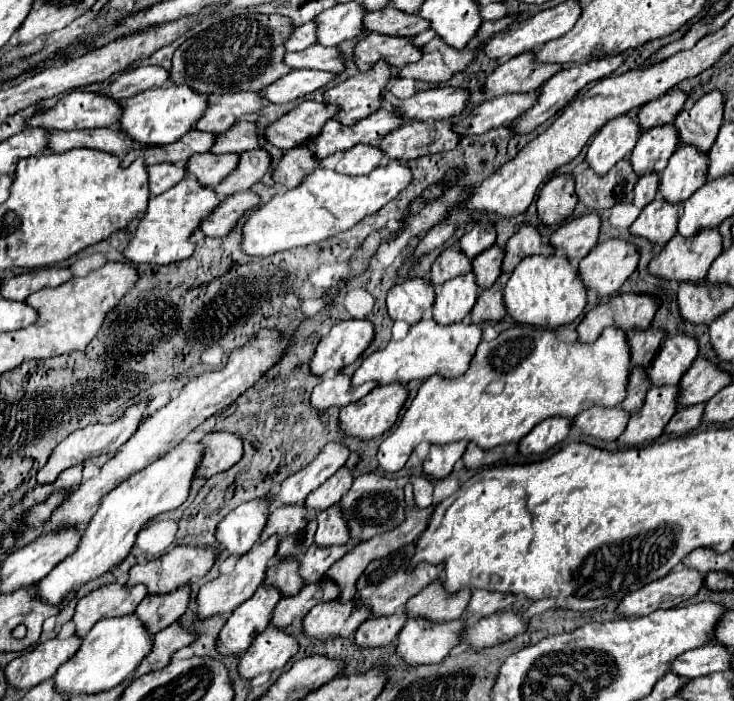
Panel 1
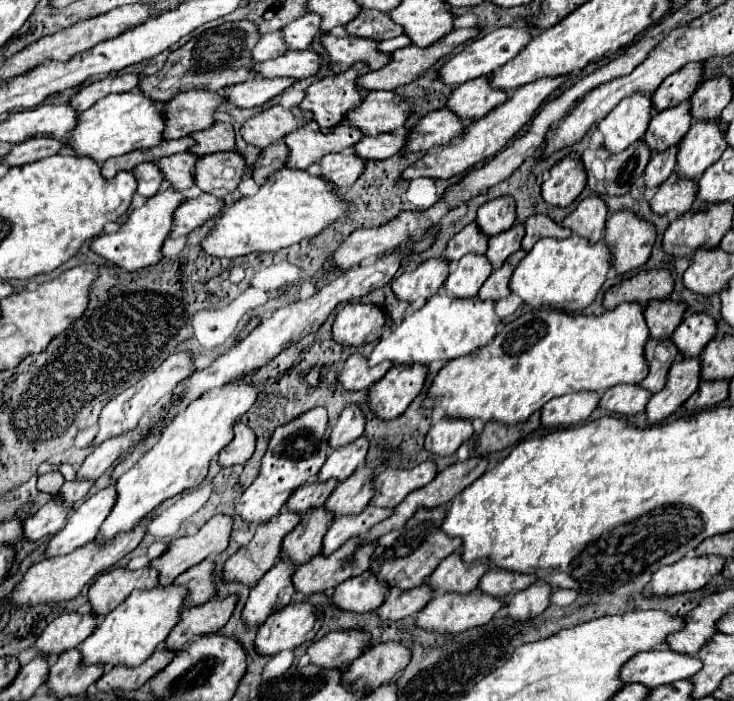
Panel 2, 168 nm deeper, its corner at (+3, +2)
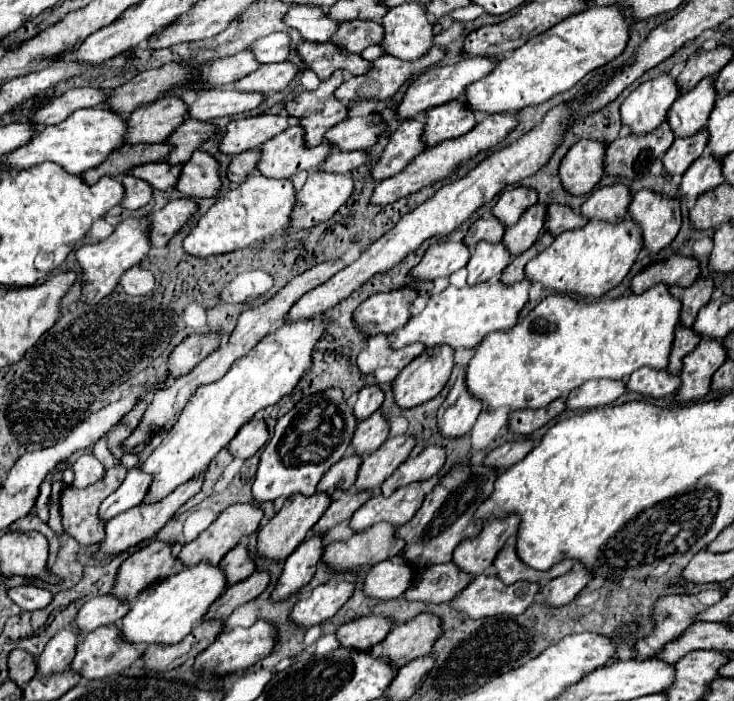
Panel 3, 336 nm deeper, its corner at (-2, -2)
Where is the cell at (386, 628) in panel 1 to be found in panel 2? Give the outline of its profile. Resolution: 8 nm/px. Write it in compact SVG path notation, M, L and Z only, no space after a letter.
M419 586L413 590L399 590L399 588L391 588L389 594L385 596L385 602L381 608L377 608L377 614L381 616L381 620L401 620L405 616L417 614L431 598L429 588Z

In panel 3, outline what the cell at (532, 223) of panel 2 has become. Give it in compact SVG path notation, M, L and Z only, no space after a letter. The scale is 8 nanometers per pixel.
M550 204L548 206L548 220L546 220L546 230L550 230L550 234L558 236L564 230L574 230L584 226L588 220L586 216L582 216L580 212L574 212L570 206L562 206L562 204Z

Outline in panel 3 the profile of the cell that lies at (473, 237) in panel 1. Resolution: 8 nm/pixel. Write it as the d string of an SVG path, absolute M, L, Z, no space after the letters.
M510 186L500 192L500 198L496 206L492 208L492 214L502 222L502 224L514 224L528 206L538 202L538 192L528 186Z

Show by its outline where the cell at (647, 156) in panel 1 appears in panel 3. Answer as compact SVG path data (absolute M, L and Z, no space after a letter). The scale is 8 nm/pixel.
M704 78L674 102L668 112L668 124L676 136L690 136L706 126L718 98L714 82L716 78Z

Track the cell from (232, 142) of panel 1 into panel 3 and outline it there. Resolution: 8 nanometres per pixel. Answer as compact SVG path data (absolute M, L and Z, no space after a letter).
M184 120L166 140L166 144L172 144L170 154L166 156L168 164L184 164L190 158L190 152L198 150L198 146L216 134L216 126L212 122L200 122L200 120Z

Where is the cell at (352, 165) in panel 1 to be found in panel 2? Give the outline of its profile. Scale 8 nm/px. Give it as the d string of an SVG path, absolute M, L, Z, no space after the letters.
M329 154L321 158L323 176L339 190L353 186L353 182L363 174L365 164L367 162L357 154Z

